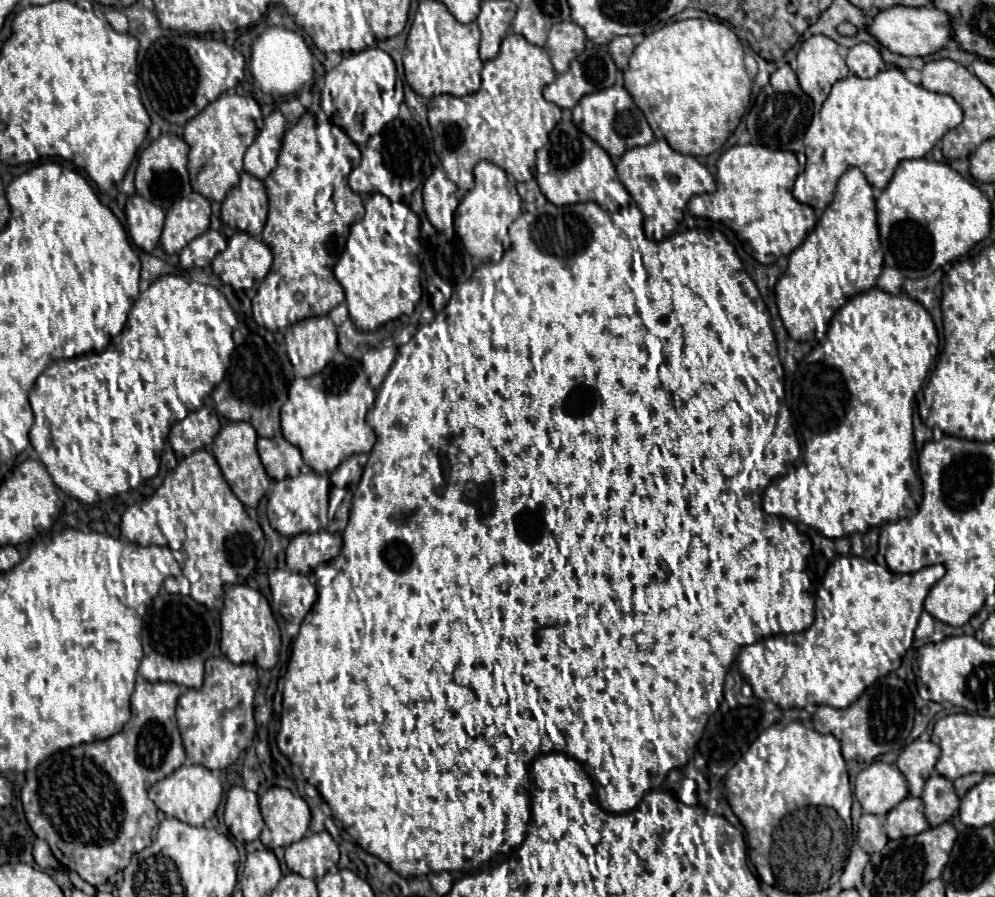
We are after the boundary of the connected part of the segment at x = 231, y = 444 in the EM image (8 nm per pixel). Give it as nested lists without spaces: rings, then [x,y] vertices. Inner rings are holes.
[[[247,421],[227,423],[225,427],[221,427],[219,435],[213,441],[213,455],[215,455],[215,459],[223,471],[223,477],[231,485],[237,499],[247,507],[257,507],[259,499],[265,495],[265,491],[269,489],[269,483],[271,483],[267,473],[265,473],[265,467],[261,465],[255,443],[257,443],[257,431]]]

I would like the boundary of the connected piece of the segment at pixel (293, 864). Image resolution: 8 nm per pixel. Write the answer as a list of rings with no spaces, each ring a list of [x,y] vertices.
[[[327,831],[304,837],[285,849],[289,870],[305,878],[324,876],[339,858],[339,847]]]

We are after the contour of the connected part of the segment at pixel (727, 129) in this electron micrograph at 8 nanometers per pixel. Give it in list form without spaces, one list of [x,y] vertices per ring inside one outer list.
[[[685,19],[661,27],[635,47],[623,75],[625,89],[633,97],[635,105],[645,113],[653,133],[663,133],[665,141],[685,155],[707,157],[721,149],[750,107],[751,79],[743,65],[743,45],[721,21]]]

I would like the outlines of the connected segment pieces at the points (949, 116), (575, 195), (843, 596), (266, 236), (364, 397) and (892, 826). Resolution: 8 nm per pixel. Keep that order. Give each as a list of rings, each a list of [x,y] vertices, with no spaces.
[[[897,67],[881,71],[873,79],[861,79],[857,75],[845,77],[833,85],[805,132],[806,164],[795,181],[793,195],[797,201],[823,211],[833,199],[837,179],[851,165],[863,169],[875,189],[885,189],[899,161],[927,155],[933,145],[961,121],[963,111],[951,95],[913,85]]]
[[[563,119],[549,133],[549,141],[545,147],[537,151],[537,169],[535,179],[539,183],[541,193],[553,205],[573,205],[583,201],[593,201],[601,209],[615,213],[621,207],[627,207],[629,193],[617,177],[615,165],[607,151],[599,147],[589,135],[585,135],[575,123]]]
[[[839,555],[829,565],[821,589],[815,597],[815,623],[801,633],[781,633],[747,645],[737,657],[739,671],[745,675],[747,683],[753,687],[753,693],[763,701],[773,701],[781,709],[807,707],[813,705],[830,705],[837,709],[849,707],[857,697],[873,683],[889,672],[897,670],[905,651],[913,643],[913,633],[923,611],[923,601],[929,589],[945,575],[943,565],[923,567],[921,571],[899,575],[881,567],[875,561],[867,561],[857,555]]]
[[[311,111],[303,113],[301,119],[285,131],[283,147],[279,153],[279,165],[267,177],[271,181],[263,181],[269,197],[269,217],[261,237],[273,253],[273,267],[265,281],[261,281],[256,296],[252,299],[254,320],[269,331],[285,329],[305,317],[329,313],[335,305],[343,303],[343,287],[333,277],[333,265],[345,251],[345,241],[353,221],[359,221],[365,213],[359,195],[353,193],[348,185],[351,169],[359,165],[359,159],[361,151],[358,145],[347,137],[347,133],[329,120],[319,123]]]
[[[337,353],[321,373],[291,383],[287,403],[293,407],[281,407],[283,437],[299,447],[303,461],[313,471],[329,475],[347,457],[373,449],[375,433],[367,425],[365,413],[373,407],[375,397],[361,363]]]
[[[905,797],[895,809],[891,809],[885,817],[885,831],[889,839],[901,839],[909,835],[917,835],[929,827],[923,815],[923,803],[917,797]]]

